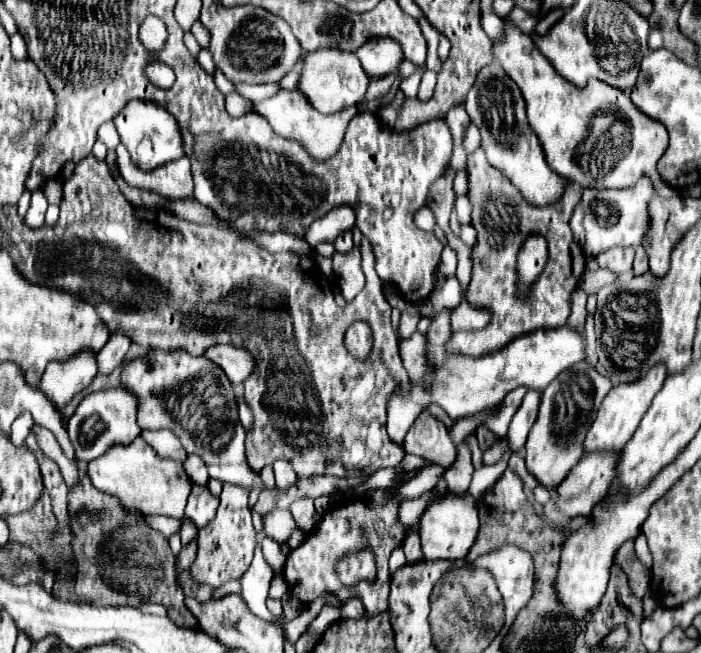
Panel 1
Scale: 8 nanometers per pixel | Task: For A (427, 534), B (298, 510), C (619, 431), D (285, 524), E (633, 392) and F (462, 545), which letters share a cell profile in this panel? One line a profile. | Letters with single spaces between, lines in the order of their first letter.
A F
B
C E
D

